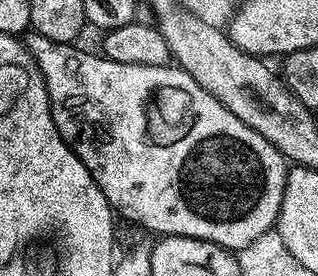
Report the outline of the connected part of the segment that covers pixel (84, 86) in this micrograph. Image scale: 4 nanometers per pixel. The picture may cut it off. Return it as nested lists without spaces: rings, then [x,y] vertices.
[[[32,31],[23,36],[22,42],[27,47],[29,53],[34,57],[38,69],[44,78],[44,84],[48,90],[48,100],[52,106],[52,116],[54,125],[58,133],[68,142],[68,146],[82,161],[84,170],[90,172],[98,189],[106,197],[106,201],[112,206],[113,212],[124,219],[129,219],[132,223],[137,223],[140,227],[145,227],[148,231],[153,231],[153,236],[167,237],[169,235],[181,235],[182,237],[194,237],[195,239],[208,239],[211,243],[216,243],[219,247],[224,247],[228,251],[238,253],[246,245],[258,241],[268,231],[276,226],[276,218],[280,216],[280,206],[284,190],[288,184],[289,164],[286,162],[283,153],[277,147],[270,145],[262,133],[254,133],[246,121],[234,117],[222,101],[218,101],[190,73],[186,73],[181,67],[175,65],[122,65],[118,61],[105,59],[99,53],[91,55],[88,51],[83,51],[80,45],[71,43],[59,43],[50,41],[50,37],[42,37],[42,33]]]

